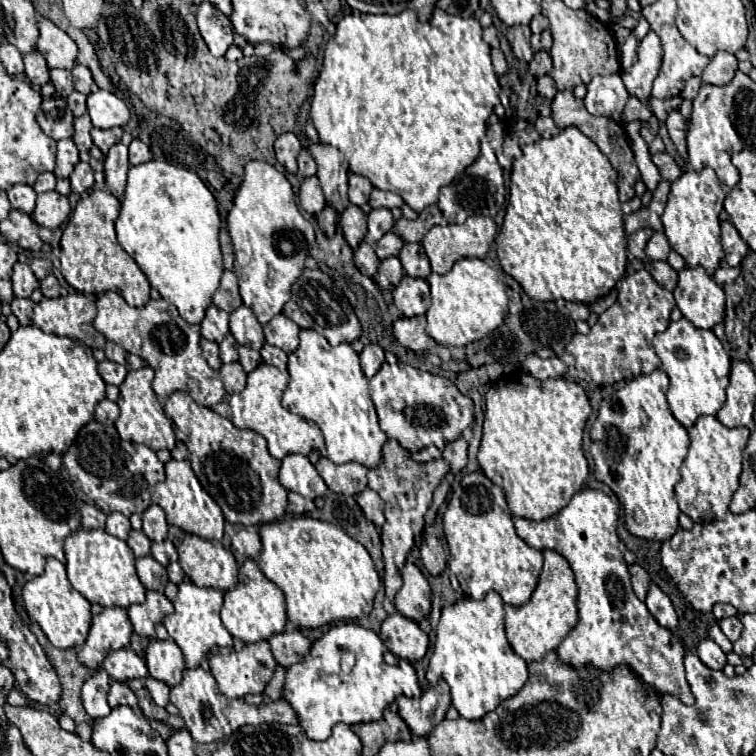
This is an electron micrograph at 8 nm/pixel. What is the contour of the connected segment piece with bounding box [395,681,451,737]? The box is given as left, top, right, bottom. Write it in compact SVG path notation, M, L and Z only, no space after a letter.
M439 681L435 687L429 687L419 699L395 699L397 713L403 717L403 721L411 729L411 735L415 737L427 737L431 729L435 729L435 725L445 719L445 711L449 709L449 705L451 697L449 685L445 681Z

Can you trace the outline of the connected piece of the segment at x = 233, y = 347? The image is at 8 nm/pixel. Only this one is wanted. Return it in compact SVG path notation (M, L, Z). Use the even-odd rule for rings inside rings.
M227 333L227 337L219 343L219 355L221 355L223 363L237 361L237 341L233 339L231 333Z

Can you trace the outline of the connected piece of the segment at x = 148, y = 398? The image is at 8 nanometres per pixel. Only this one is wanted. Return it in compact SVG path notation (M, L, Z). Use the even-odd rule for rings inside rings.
M143 367L139 371L129 371L121 389L121 395L117 399L120 414L115 422L115 427L122 440L132 441L135 443L143 443L155 452L159 449L168 449L171 451L175 447L175 433L173 433L173 425L171 419L165 415L155 391L151 389L151 381L153 381L153 369L151 367Z

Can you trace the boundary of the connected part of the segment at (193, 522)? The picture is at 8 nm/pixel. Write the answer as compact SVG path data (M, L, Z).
M171 459L165 463L165 473L167 473L167 479L155 487L151 501L157 503L165 511L167 523L175 525L187 533L193 533L197 537L203 537L207 541L221 541L225 517L223 517L219 505L211 499L211 495L197 481L197 477L191 469L191 463Z

